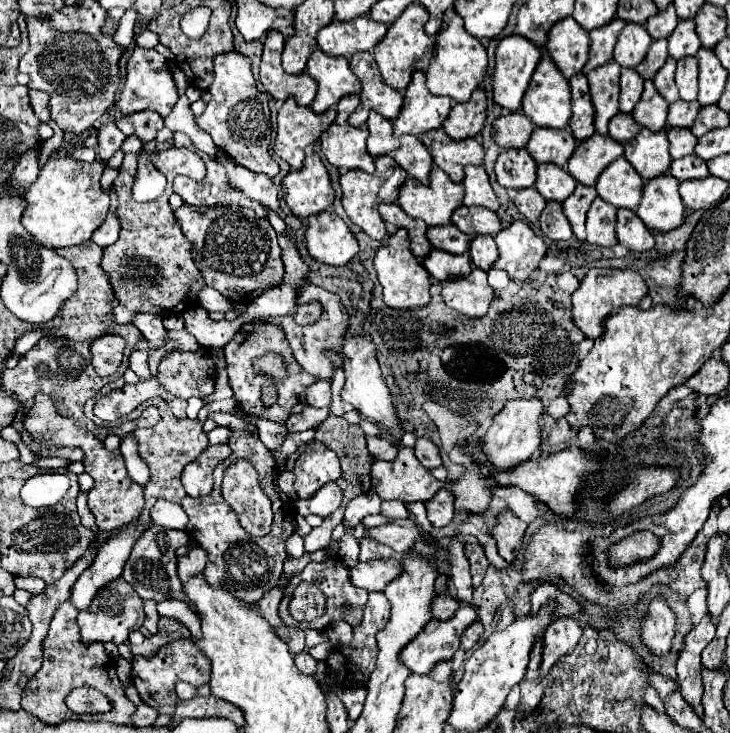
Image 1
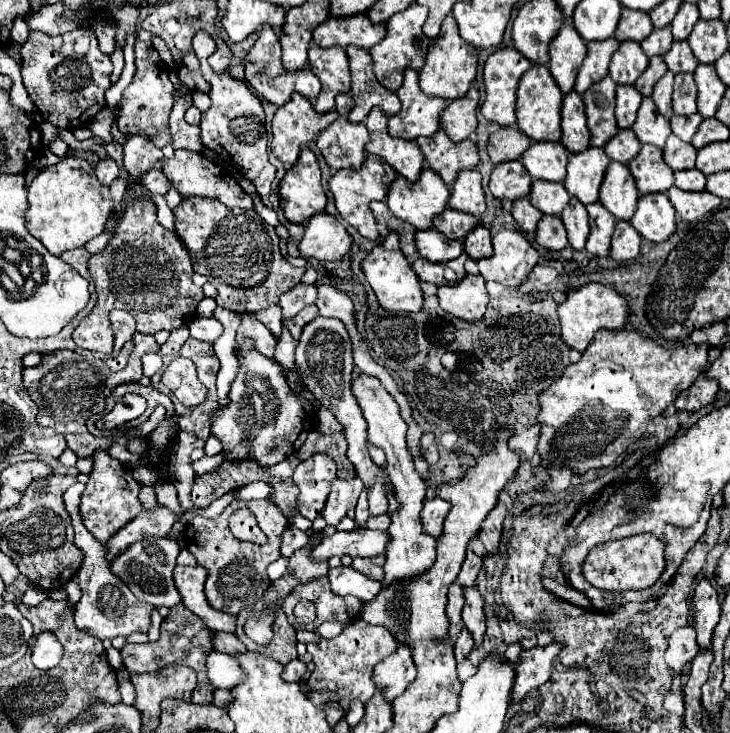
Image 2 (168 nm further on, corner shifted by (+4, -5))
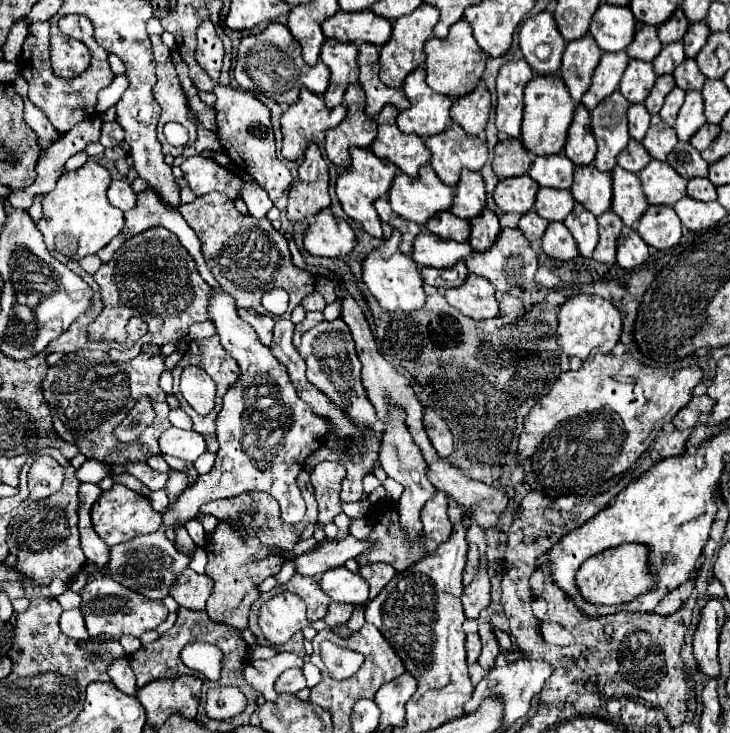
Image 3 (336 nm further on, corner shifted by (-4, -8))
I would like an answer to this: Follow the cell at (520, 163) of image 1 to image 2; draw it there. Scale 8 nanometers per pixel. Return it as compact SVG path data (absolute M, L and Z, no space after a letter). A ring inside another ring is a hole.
M521 161L495 165L491 173L491 181L489 181L489 191L497 199L517 201L529 195L529 189L531 189L531 177L529 173L525 173L525 167L521 165Z

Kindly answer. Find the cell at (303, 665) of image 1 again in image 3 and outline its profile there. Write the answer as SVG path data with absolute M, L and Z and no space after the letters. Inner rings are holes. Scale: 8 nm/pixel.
M291 668L285 670L277 682L275 682L275 692L277 694L295 694L301 688L305 688L305 676L301 672L301 668Z

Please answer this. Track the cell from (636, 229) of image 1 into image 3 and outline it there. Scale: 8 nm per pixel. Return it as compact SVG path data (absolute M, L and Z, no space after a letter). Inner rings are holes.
M623 226L621 236L617 238L617 264L625 270L633 270L647 258L649 246L641 240L641 236L633 228Z

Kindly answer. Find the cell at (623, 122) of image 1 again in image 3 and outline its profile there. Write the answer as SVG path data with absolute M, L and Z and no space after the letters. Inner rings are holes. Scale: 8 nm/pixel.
M629 140L627 148L617 156L617 164L629 172L639 172L643 170L647 164L651 162L649 152L643 148L641 142L637 140Z

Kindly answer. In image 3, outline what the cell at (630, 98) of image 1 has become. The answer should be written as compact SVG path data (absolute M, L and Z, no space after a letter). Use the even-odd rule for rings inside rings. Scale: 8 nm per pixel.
M631 104L629 112L627 112L627 118L629 118L629 136L633 140L641 142L645 138L647 128L649 128L651 114L647 112L647 108L643 104Z

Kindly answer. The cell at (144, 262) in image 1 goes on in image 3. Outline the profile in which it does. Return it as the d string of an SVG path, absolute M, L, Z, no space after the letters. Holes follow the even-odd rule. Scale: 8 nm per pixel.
M157 226L127 240L115 254L115 258L103 264L93 276L101 288L103 310L91 324L91 332L97 338L121 340L125 338L125 324L131 316L145 318L149 324L149 344L179 342L187 336L189 326L207 320L207 304L211 286L197 272L195 260L181 246L173 232Z

